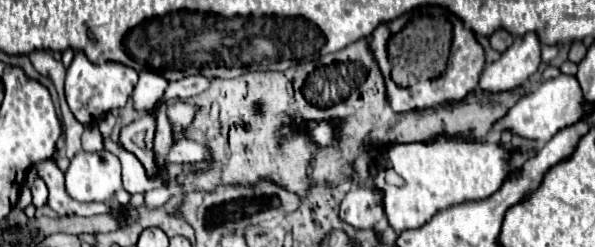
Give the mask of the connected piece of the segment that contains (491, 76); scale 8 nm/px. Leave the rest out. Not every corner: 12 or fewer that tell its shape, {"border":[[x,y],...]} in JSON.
{"border":[[534,32],[514,38],[480,76],[482,92],[510,92],[540,66]]}

